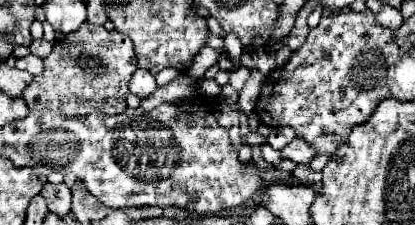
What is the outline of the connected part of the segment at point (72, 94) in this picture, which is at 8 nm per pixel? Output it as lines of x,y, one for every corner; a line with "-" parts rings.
83,22
79,26
79,32
67,34
55,42
53,52
45,58
45,62
47,62
47,68
43,70
43,74
35,76
33,82
27,86
27,90
23,92
23,98
31,110
49,108
49,110
59,110
65,116
85,116
91,112
119,114
119,112
123,112
123,108
127,108
127,104
125,104
125,96
129,92
127,84
131,80
131,74
137,68
133,42
127,36
123,36
115,30
109,32
103,26
97,26
91,22

